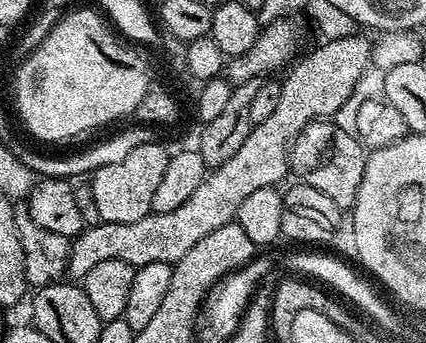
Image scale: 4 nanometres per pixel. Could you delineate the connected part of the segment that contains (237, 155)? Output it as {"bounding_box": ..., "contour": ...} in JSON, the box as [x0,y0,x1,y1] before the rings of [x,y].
{"bounding_box":[67,33,372,280],"contour":[[[354,33],[345,39],[324,41],[321,44],[323,46],[317,47],[312,54],[304,53],[286,71],[286,74],[288,73],[287,79],[282,79],[277,108],[273,108],[273,116],[269,116],[264,122],[252,125],[245,144],[241,144],[241,148],[237,148],[237,152],[233,152],[233,156],[229,156],[229,160],[225,160],[225,164],[214,167],[208,173],[207,178],[201,180],[201,184],[194,190],[193,196],[189,196],[189,200],[185,200],[185,204],[181,204],[181,208],[176,208],[173,212],[146,214],[141,216],[141,220],[133,220],[133,224],[99,222],[95,226],[88,226],[83,229],[71,243],[71,255],[67,261],[67,274],[72,279],[82,280],[85,272],[89,272],[89,268],[93,268],[105,260],[125,260],[125,264],[136,268],[154,262],[170,262],[173,264],[177,260],[181,260],[181,256],[185,256],[185,252],[189,252],[189,248],[194,248],[200,240],[205,240],[205,236],[209,236],[209,232],[217,232],[217,228],[235,221],[235,213],[238,212],[241,204],[248,196],[253,192],[257,192],[257,188],[278,187],[280,185],[279,181],[286,174],[289,174],[291,144],[296,136],[303,133],[303,129],[307,127],[308,122],[327,120],[335,115],[346,104],[346,101],[353,96],[362,74],[372,65],[372,43],[370,41],[366,42],[365,39],[359,37],[358,33]]]}

